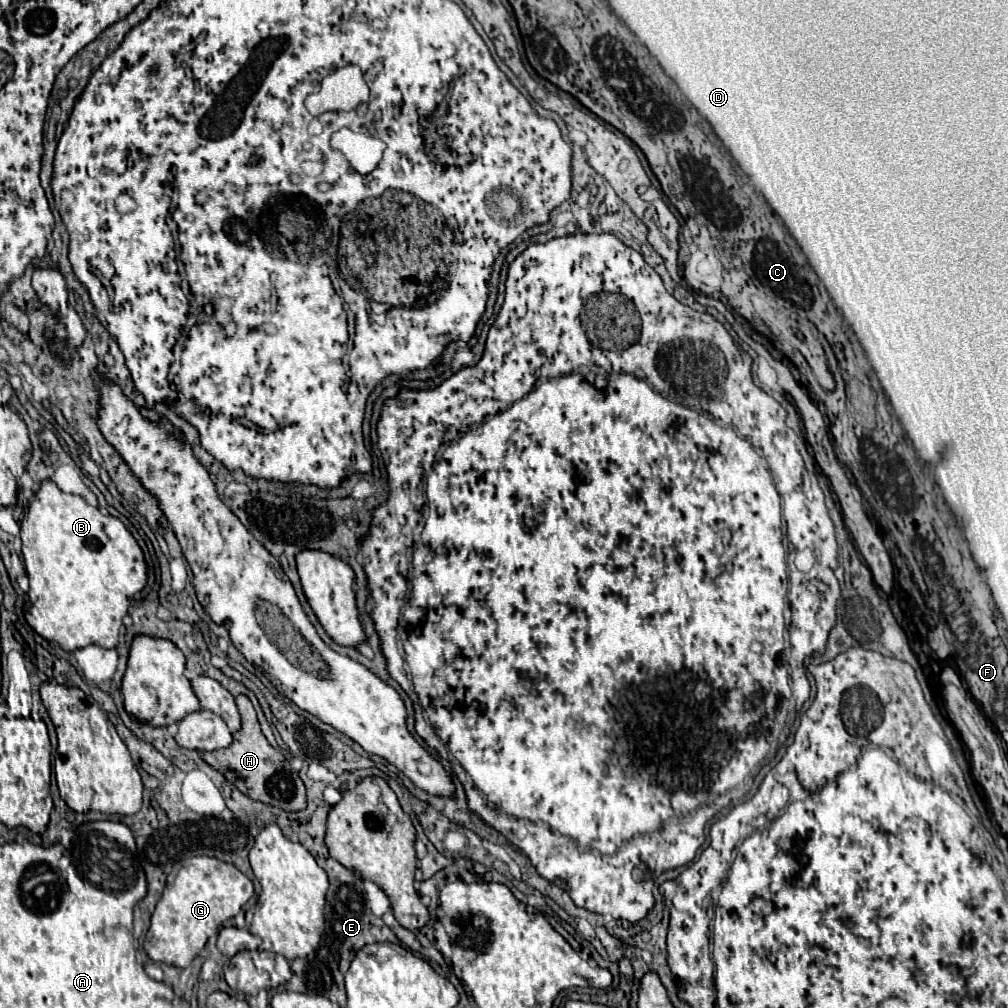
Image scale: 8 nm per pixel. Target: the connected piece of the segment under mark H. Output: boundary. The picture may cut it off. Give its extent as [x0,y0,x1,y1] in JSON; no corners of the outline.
[203,694,307,812]

